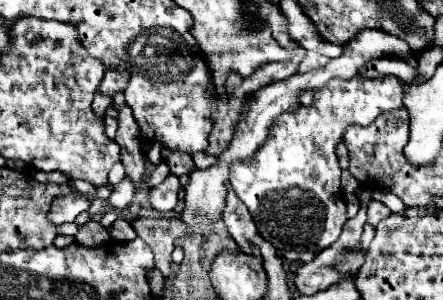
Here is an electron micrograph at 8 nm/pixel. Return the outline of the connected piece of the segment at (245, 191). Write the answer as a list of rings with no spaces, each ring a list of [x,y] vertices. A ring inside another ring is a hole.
[[[358,76],[354,80],[330,80],[322,90],[314,94],[312,108],[300,106],[294,114],[282,114],[278,122],[270,130],[270,138],[266,144],[256,150],[252,158],[240,160],[230,164],[230,184],[236,196],[248,206],[258,232],[274,244],[278,250],[312,250],[322,252],[324,248],[332,246],[346,218],[346,204],[341,189],[341,168],[336,160],[336,146],[342,142],[342,136],[348,126],[360,124],[366,126],[374,122],[382,112],[396,110],[402,106],[402,82],[394,76],[378,76],[378,78],[364,78]]]

